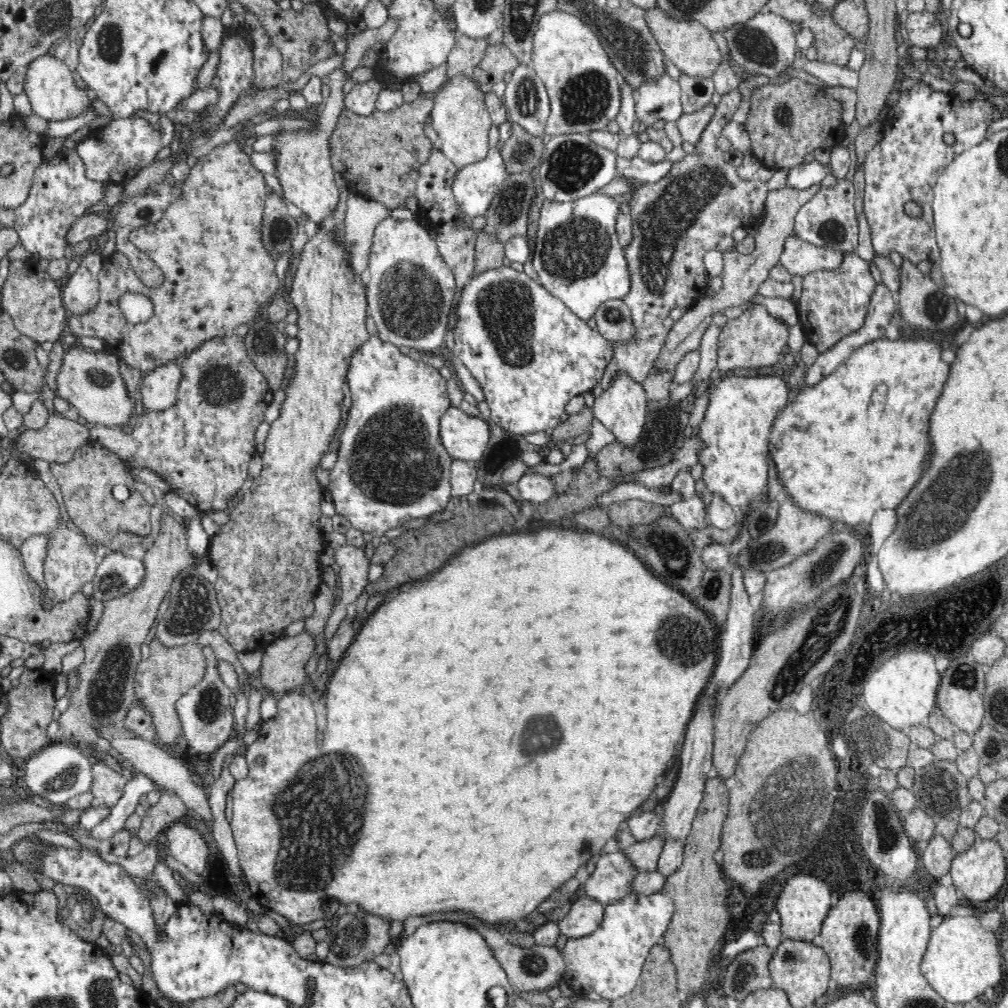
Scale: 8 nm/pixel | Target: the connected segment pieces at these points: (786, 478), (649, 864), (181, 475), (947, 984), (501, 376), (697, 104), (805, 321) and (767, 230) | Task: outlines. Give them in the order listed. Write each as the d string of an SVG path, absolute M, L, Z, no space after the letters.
M910 338L910 340L898 340L898 342L882 342L875 339L872 344L866 344L859 347L838 369L824 378L820 383L811 387L804 387L796 394L796 398L783 408L781 413L774 419L773 429L769 438L769 453L776 470L780 482L784 488L788 490L786 495L792 495L794 504L802 502L802 506L814 506L814 510L822 510L822 514L826 514L826 518L830 518L832 522L848 522L848 524L868 524L874 510L878 508L896 508L906 494L910 492L910 488L918 482L918 478L922 476L920 470L924 470L926 462L932 460L932 448L928 440L928 422L931 422L936 404L940 398L943 386L949 378L950 365L940 360L940 344L930 340L930 338Z
M659 834L648 840L638 841L620 852L627 856L632 867L636 867L638 872L650 872L656 870L660 854L666 844L667 838Z
M229 334L222 338L212 338L183 358L181 360L181 366L182 380L180 380L179 388L175 396L176 400L172 406L167 408L167 410L144 412L144 414L135 418L130 424L129 430L124 432L116 430L114 427L102 425L94 425L86 427L86 429L90 431L92 439L95 439L112 452L118 454L118 456L125 459L130 466L148 468L148 470L151 470L151 472L160 476L169 485L173 493L184 498L184 500L186 500L188 504L191 504L195 509L207 513L210 513L211 510L226 510L226 508L228 508L228 498L236 495L246 480L248 480L248 464L250 464L250 460L252 460L256 453L260 451L260 448L256 446L256 438L254 436L256 436L258 425L264 421L266 406L273 401L272 390L270 390L270 386L265 381L265 377L257 370L253 360L249 358L245 338L242 336Z
M964 914L964 916L960 916L958 920L956 920L956 918L952 918L952 920L944 920L944 922L942 922L938 928L934 928L934 930L932 930L932 936L927 936L927 943L925 944L925 948L927 949L924 949L923 954L919 956L920 970L923 973L924 978L930 983L930 986L932 986L933 989L950 1005L968 1004L968 1002L971 1002L974 1005L976 1002L984 998L984 994L986 994L986 988L998 988L998 986L1002 984L1005 971L1002 969L1003 963L999 951L999 941L997 940L997 935L996 933L992 933L991 931L988 931L986 928L984 928L976 916Z
M502 264L500 268L492 268L480 274L471 276L470 281L464 286L459 302L458 317L455 326L454 340L456 346L451 356L456 357L464 363L464 366L472 373L472 376L480 383L483 389L486 403L492 412L492 423L500 425L504 430L511 434L526 435L533 432L542 432L542 430L552 430L560 423L560 416L565 412L565 406L574 396L580 396L584 392L590 392L596 384L602 381L607 367L614 359L615 349L608 340L604 339L596 329L592 329L585 320L578 318L567 306L550 291L546 290L540 283L528 277L524 271L515 271L511 266Z
M681 73L679 85L681 90L681 101L683 112L692 114L702 110L714 94L715 88L712 78L704 78L703 76L688 76Z
M846 252L842 264L834 270L814 270L802 276L802 292L796 305L798 323L803 326L805 339L816 347L820 355L861 325L876 285L869 262L857 253Z
M820 182L810 186L808 190L796 190L789 186L768 191L765 200L765 213L763 222L758 225L759 234L755 238L755 249L749 255L742 255L733 250L724 250L723 255L723 287L719 291L709 290L701 298L695 299L691 306L687 308L682 317L677 320L669 330L668 338L660 355L655 360L653 369L660 373L670 373L672 375L676 366L682 358L690 352L699 349L701 339L707 326L710 326L714 313L722 313L731 306L746 305L754 294L758 293L758 288L768 277L769 270L779 263L785 240L792 235L796 215L803 204L806 204L819 190Z

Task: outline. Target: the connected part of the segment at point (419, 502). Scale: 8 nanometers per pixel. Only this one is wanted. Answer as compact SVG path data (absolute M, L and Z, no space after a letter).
M378 335L371 336L353 355L350 367L347 368L347 374L344 375L344 380L346 378L348 378L348 384L350 384L350 394L348 396L352 396L352 408L350 408L350 414L348 414L348 422L340 430L340 436L338 436L338 452L340 452L340 456L338 456L338 464L332 468L332 474L329 475L330 484L328 488L330 488L330 491L326 492L326 494L332 494L332 500L336 504L335 513L345 516L352 524L352 528L361 530L363 533L372 534L376 541L385 540L384 534L388 530L398 528L398 526L404 524L411 524L414 518L422 518L424 514L430 514L431 511L442 510L452 496L450 464L452 464L453 458L448 454L439 435L440 420L446 413L447 408L451 406L447 381L440 374L440 370L428 366L420 359L413 360L408 356L404 356L404 354L400 353L398 347L382 341Z

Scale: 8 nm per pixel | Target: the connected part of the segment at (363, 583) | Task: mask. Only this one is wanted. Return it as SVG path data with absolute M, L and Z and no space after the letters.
M344 544L335 551L335 562L340 566L338 574L338 588L340 600L331 609L330 618L323 631L321 642L329 643L338 630L341 622L351 611L350 607L358 600L368 586L368 568L370 558L362 548Z

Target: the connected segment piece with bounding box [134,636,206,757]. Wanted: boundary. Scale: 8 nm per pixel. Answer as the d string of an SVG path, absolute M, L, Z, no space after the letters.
M157 636L150 642L149 646L151 655L148 659L140 660L136 676L134 676L135 702L144 704L148 713L152 715L154 729L156 729L156 743L166 746L174 755L187 757L187 749L180 740L181 724L176 712L175 702L182 694L186 694L194 684L198 684L204 676L206 658L202 653L203 646L192 642L168 648L157 639Z

